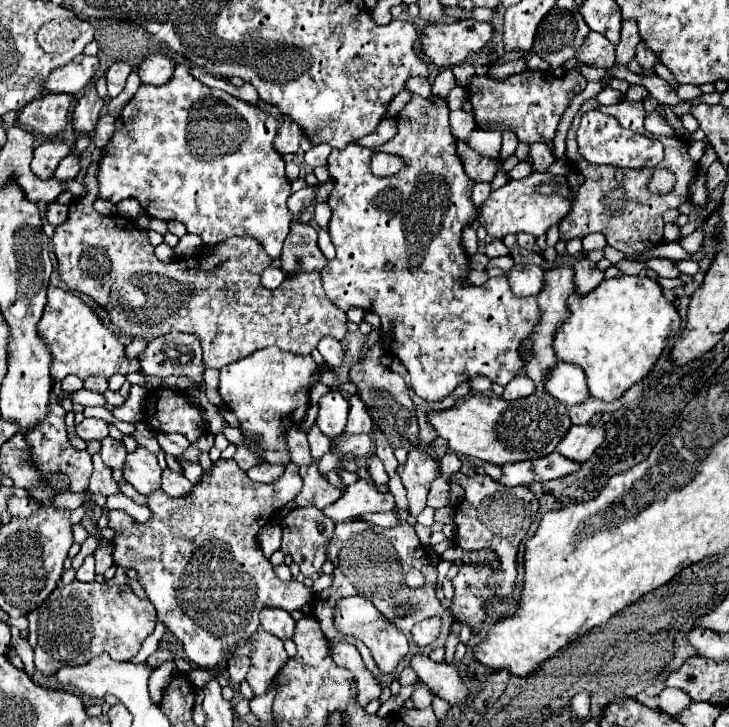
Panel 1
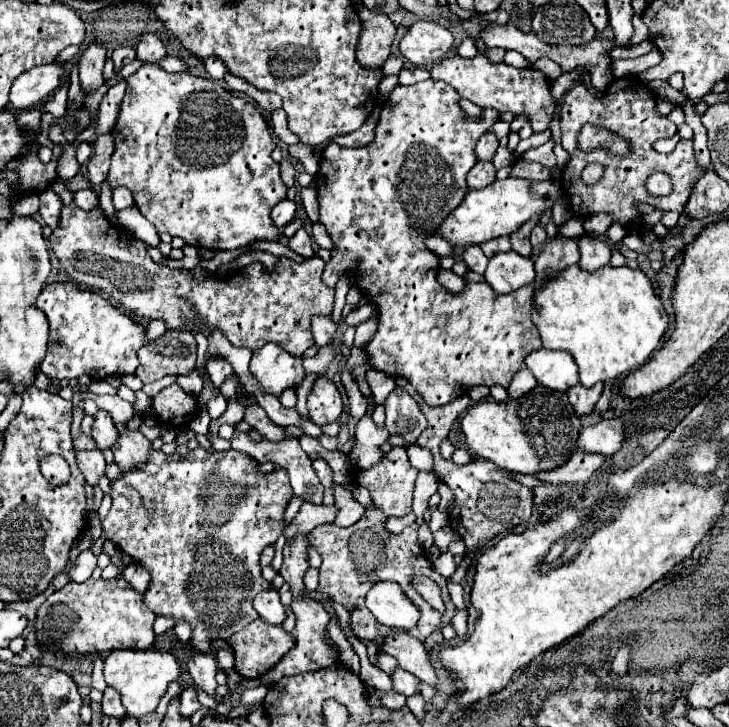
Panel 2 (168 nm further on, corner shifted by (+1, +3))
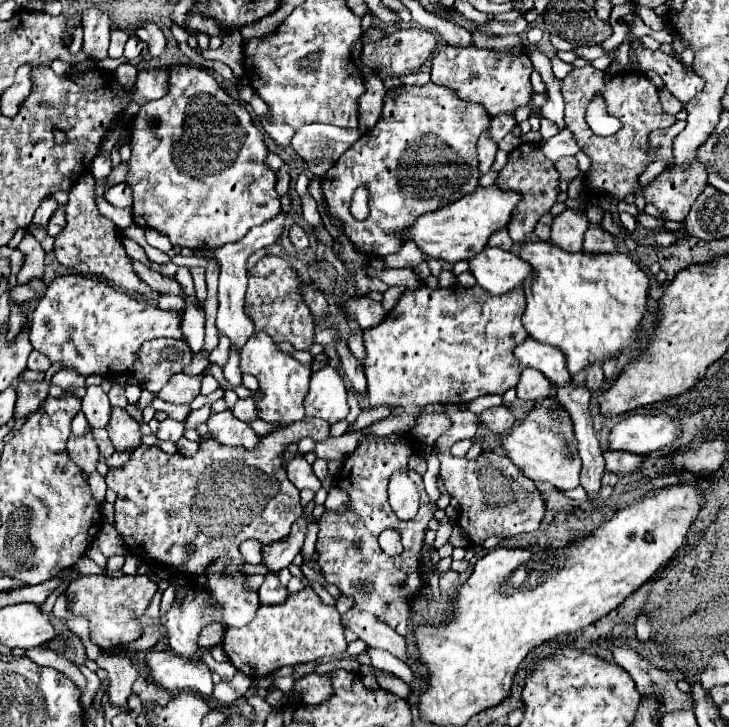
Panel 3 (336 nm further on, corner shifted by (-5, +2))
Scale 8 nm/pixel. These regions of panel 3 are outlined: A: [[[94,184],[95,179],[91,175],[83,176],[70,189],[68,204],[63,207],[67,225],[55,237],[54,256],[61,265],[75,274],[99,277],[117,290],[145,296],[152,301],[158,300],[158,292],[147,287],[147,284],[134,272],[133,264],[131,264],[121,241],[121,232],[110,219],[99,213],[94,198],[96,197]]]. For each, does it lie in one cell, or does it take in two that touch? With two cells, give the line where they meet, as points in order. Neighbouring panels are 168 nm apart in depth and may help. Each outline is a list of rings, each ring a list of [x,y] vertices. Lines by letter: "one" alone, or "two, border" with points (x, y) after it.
A: one

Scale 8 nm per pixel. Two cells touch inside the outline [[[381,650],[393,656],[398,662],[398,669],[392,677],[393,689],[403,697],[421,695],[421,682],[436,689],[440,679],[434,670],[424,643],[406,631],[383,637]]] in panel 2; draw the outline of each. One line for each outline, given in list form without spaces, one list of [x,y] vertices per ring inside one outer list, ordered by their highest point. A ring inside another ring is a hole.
[[[396,631],[383,637],[381,650],[393,656],[400,668],[420,678],[421,682],[433,686],[434,689],[438,687],[440,679],[434,670],[428,651],[424,643],[414,636],[406,631]]]
[[[398,667],[392,677],[393,689],[397,693],[402,693],[403,697],[421,695],[419,686],[421,686],[420,678],[413,676],[410,672],[406,672]]]

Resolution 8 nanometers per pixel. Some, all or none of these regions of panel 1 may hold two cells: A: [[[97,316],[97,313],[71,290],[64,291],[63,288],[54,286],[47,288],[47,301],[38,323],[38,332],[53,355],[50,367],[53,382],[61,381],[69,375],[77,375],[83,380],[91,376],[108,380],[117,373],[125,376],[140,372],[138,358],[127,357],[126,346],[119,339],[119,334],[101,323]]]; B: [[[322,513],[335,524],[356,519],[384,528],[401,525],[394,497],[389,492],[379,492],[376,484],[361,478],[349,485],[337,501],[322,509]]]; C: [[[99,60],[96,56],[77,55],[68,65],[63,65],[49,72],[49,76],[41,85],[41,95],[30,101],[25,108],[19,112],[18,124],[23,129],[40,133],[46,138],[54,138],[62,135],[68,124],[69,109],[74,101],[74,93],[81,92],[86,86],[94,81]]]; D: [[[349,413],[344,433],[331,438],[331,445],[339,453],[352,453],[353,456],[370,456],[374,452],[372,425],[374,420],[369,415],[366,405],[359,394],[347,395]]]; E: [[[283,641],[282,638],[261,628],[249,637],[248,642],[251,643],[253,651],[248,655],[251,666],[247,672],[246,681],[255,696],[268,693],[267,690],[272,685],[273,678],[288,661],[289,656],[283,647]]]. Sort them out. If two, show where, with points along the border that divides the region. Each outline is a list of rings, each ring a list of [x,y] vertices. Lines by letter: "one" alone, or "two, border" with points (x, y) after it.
A: one
B: two, border (395, 510), (365, 512), (354, 518)
C: two, border (41, 95), (50, 92), (67, 93), (72, 96)
D: two, border (343, 433), (368, 433), (370, 435)
E: one

